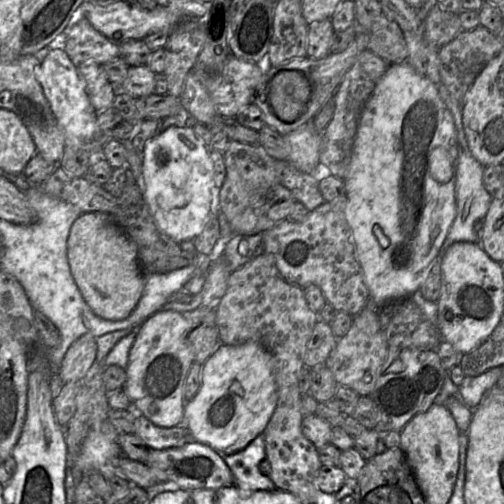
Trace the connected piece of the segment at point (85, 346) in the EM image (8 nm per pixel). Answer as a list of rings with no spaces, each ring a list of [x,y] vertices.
[[[86,334],[71,344],[57,369],[57,376],[64,384],[81,381],[94,364],[97,355],[96,338]]]

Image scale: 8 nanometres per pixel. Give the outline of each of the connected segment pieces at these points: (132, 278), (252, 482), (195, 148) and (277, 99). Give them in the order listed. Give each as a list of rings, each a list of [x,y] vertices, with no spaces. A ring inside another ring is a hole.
[[[86,212],[74,222],[68,238],[72,276],[90,309],[110,321],[126,319],[138,305],[145,286],[136,243],[108,214]]]
[[[264,433],[258,435],[244,449],[230,455],[223,455],[225,463],[232,471],[234,486],[239,489],[242,498],[250,496],[252,491],[273,491],[273,481],[262,475],[259,465],[266,458]]]
[[[171,126],[145,145],[143,152],[144,200],[160,230],[180,243],[193,240],[210,217],[214,166],[210,149],[190,127]]]
[[[282,71],[268,85],[268,101],[276,116],[286,123],[304,113],[310,96],[309,81],[298,71]]]

